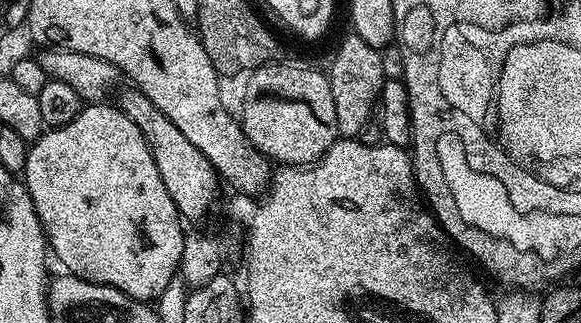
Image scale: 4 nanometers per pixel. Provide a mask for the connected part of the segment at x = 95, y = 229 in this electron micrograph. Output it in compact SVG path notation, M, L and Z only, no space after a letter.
M110 103L87 104L72 119L72 123L61 125L55 129L47 128L42 136L37 137L30 145L28 151L28 163L24 170L26 190L36 207L36 215L42 224L42 230L46 232L48 249L51 254L58 256L58 261L63 265L67 274L79 277L85 281L91 281L97 285L107 285L113 289L119 289L124 295L128 295L137 301L147 303L157 302L158 296L172 283L172 279L179 272L182 263L182 248L184 247L184 226L183 218L180 216L176 203L168 195L164 187L164 179L160 179L160 171L156 171L156 163L152 159L152 151L136 123L128 119L121 108L110 106Z

